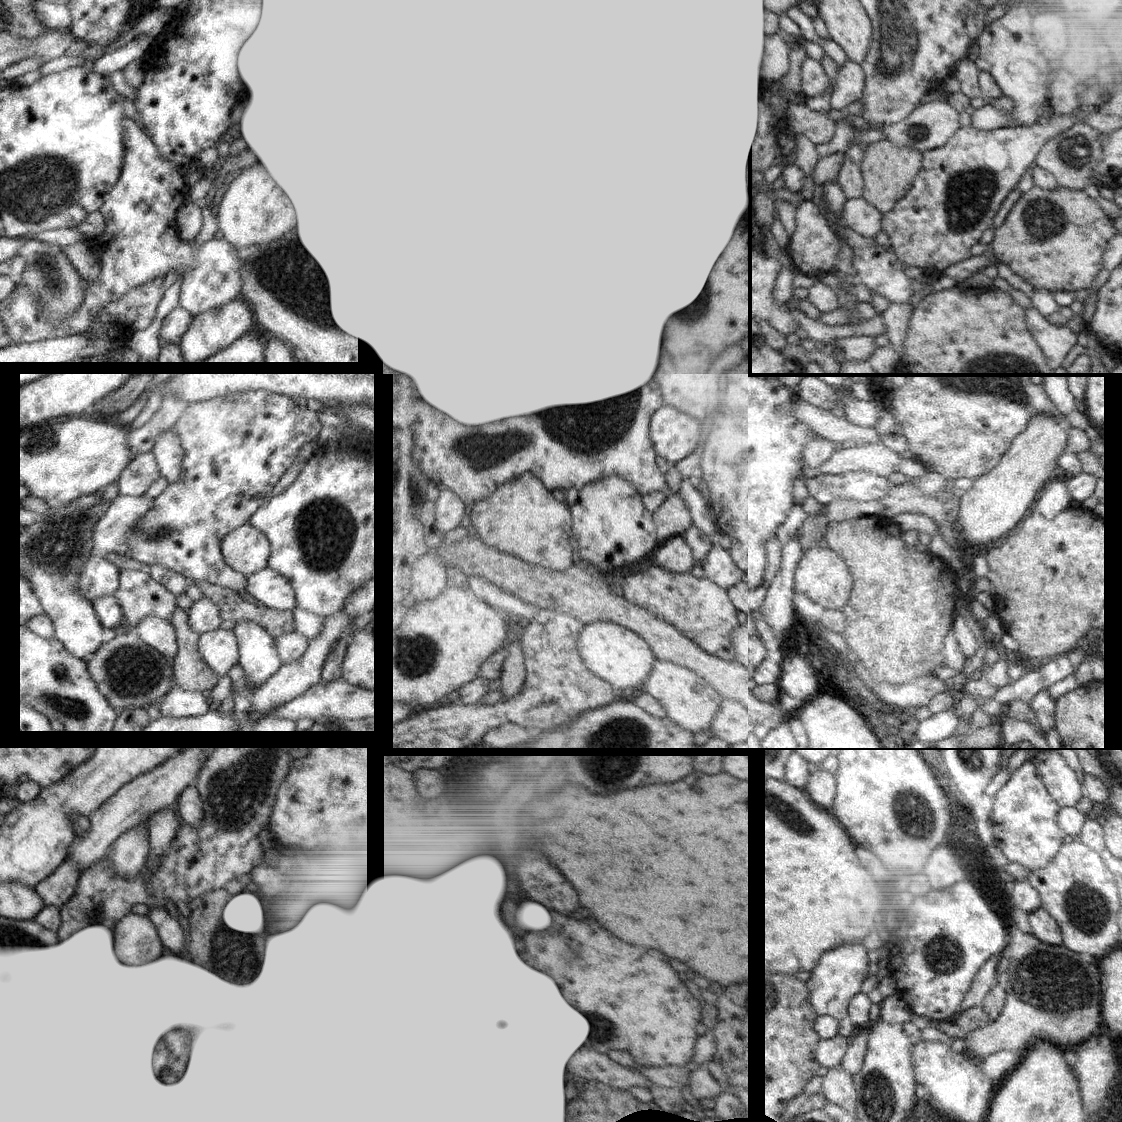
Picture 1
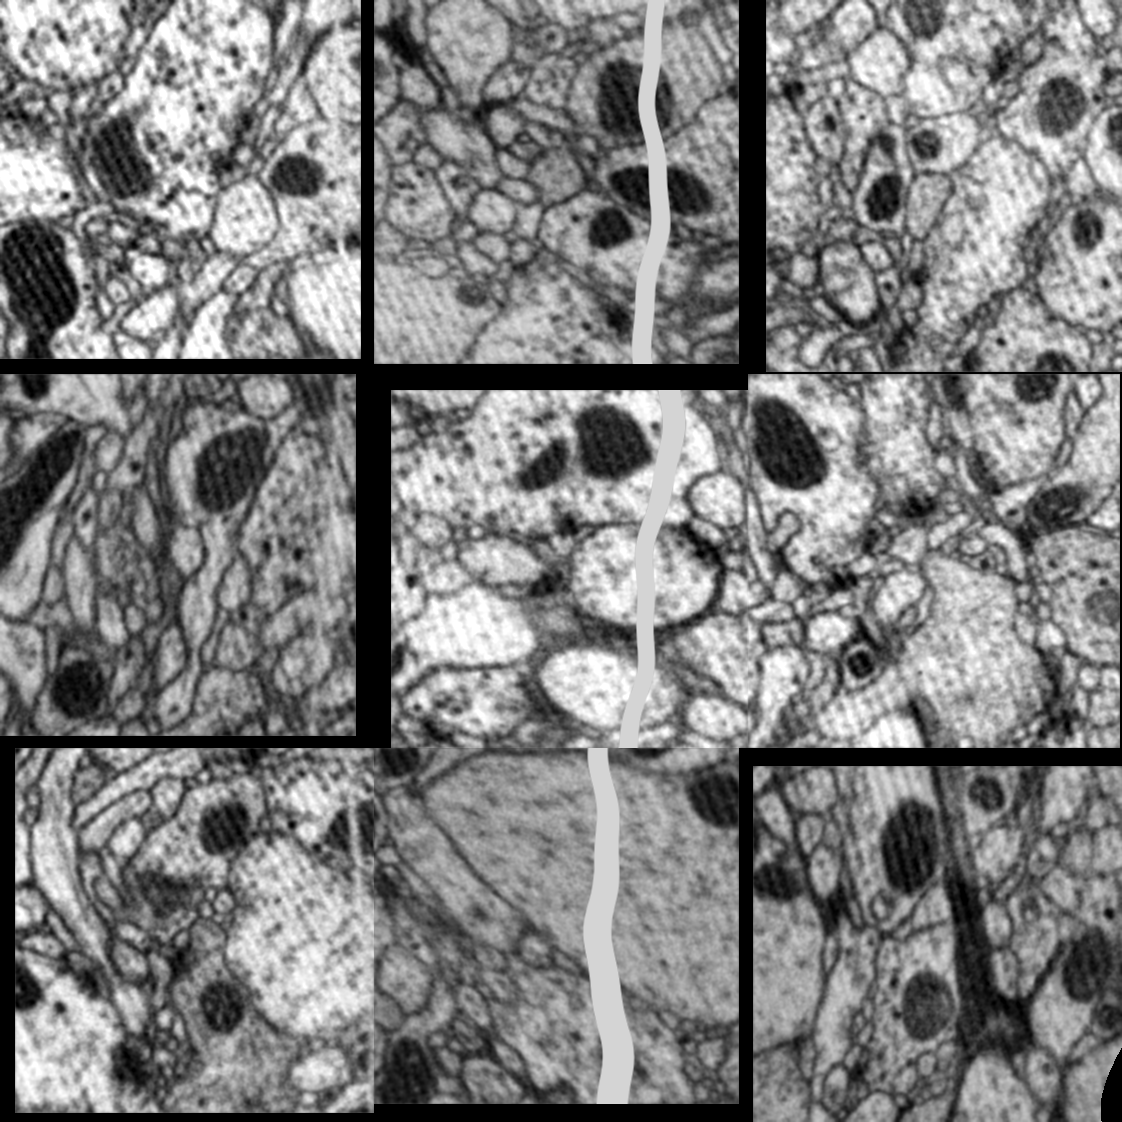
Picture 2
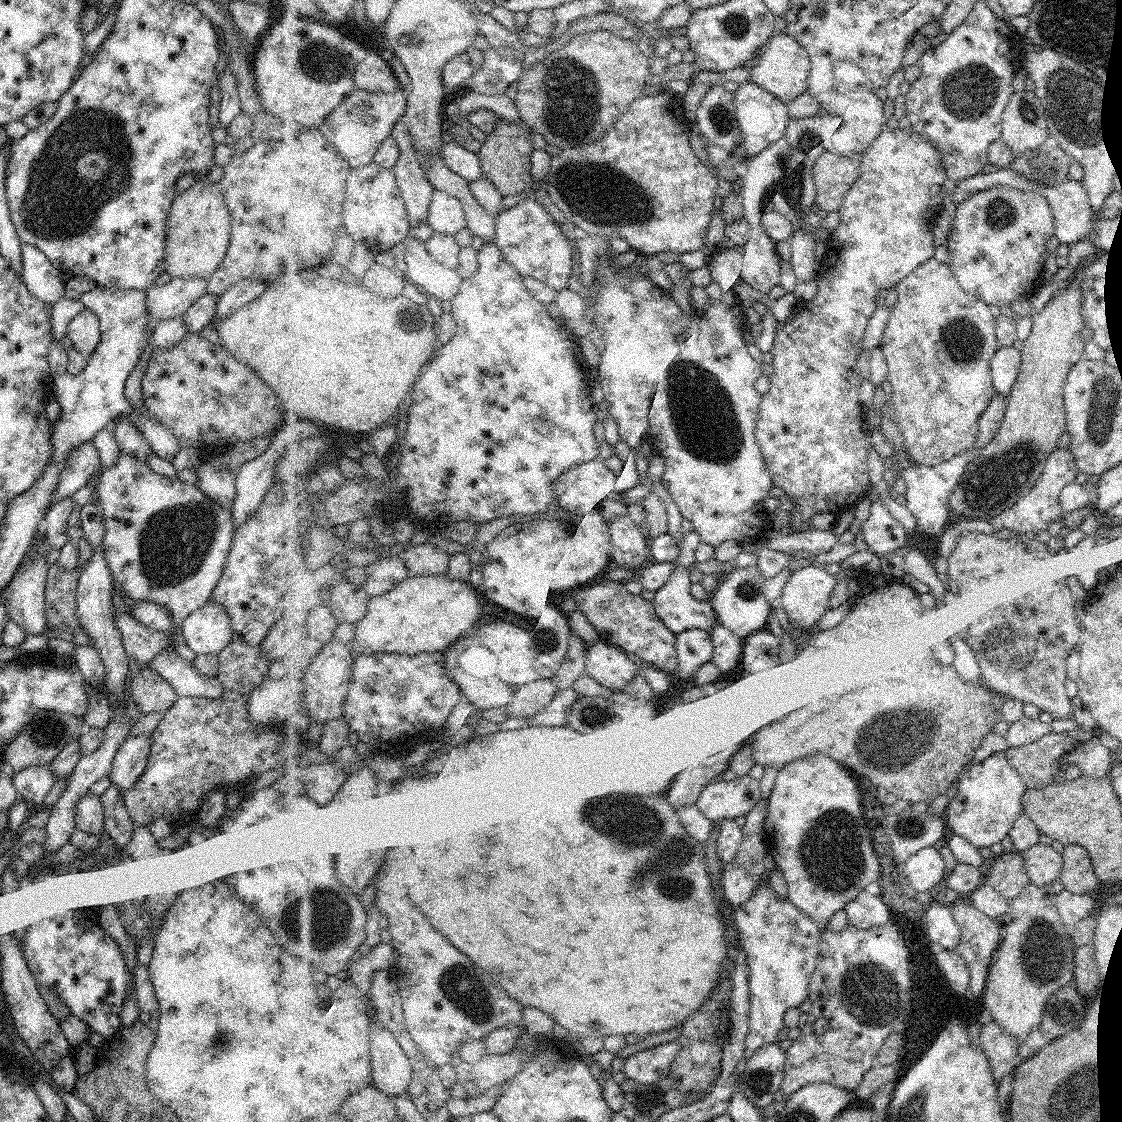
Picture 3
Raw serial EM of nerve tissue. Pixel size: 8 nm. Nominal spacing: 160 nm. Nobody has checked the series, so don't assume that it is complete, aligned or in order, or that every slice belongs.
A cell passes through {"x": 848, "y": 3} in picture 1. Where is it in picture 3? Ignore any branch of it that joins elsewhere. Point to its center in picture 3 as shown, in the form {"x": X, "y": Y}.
{"x": 784, "y": 69}

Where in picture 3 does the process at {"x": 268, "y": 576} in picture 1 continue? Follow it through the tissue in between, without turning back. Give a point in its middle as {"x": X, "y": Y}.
{"x": 206, "y": 631}

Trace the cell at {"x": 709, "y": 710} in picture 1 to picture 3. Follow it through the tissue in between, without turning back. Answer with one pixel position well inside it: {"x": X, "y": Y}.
{"x": 609, "y": 665}

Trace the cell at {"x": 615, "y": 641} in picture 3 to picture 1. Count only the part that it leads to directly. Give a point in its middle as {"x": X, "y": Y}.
{"x": 704, "y": 612}

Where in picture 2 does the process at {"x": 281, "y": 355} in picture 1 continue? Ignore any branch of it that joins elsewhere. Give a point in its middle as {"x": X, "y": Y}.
{"x": 263, "y": 396}

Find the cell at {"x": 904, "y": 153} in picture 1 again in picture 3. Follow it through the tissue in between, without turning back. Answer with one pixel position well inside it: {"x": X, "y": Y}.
{"x": 835, "y": 175}

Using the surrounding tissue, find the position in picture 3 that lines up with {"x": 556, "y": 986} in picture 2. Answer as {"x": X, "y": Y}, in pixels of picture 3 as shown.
{"x": 520, "y": 1043}

